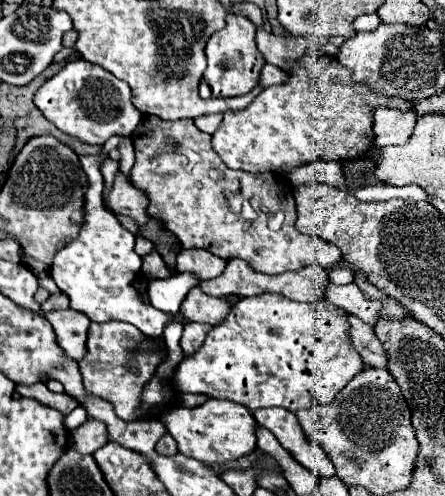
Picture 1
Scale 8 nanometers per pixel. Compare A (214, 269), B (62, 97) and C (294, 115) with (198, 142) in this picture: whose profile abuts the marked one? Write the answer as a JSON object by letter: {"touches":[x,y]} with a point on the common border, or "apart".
{"A":{"touches":[207,251]},"B":{"touches":[137,126]},"C":{"touches":[238,169]}}

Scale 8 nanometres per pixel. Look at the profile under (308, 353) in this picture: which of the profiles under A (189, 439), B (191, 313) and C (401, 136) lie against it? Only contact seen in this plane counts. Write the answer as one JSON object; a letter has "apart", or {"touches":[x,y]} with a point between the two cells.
{"A":{"touches":[219,399]},"B":{"touches":[225,317]},"C":"apart"}

